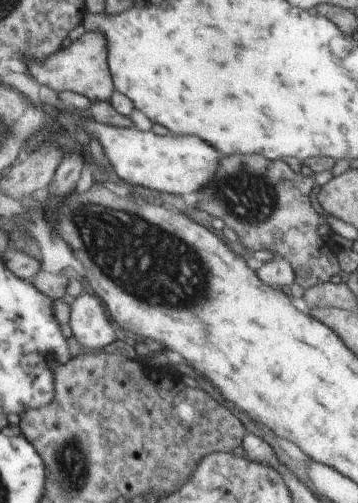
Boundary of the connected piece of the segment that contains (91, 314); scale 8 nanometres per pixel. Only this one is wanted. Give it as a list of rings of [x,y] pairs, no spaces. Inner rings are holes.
[[[88,290],[81,292],[68,304],[68,325],[71,335],[82,351],[98,351],[116,340],[108,313],[96,295]]]

